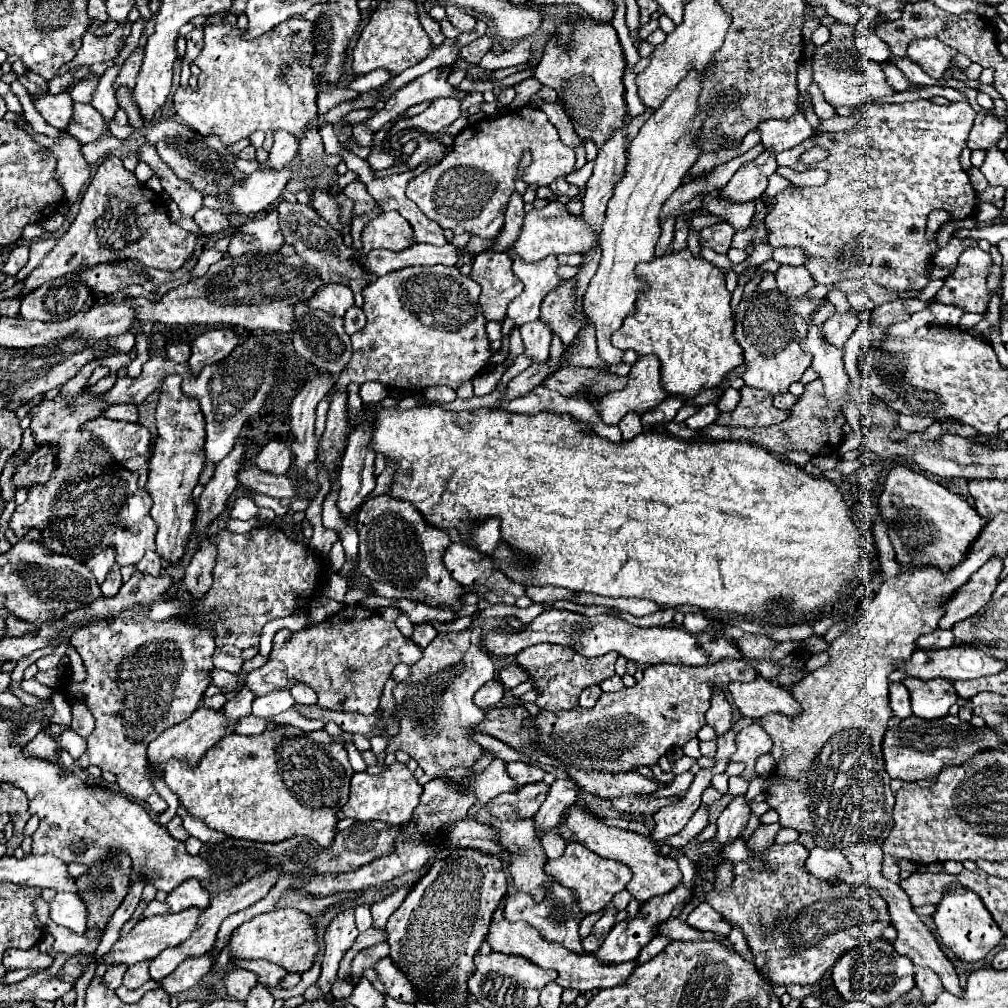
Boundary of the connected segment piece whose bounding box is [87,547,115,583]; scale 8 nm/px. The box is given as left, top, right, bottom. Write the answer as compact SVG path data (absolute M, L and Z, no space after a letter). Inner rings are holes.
M107 547L103 553L91 557L87 561L87 567L91 569L91 573L97 579L97 583L103 583L107 573L109 573L109 569L113 567L113 563L115 563L115 551L113 551L113 547Z

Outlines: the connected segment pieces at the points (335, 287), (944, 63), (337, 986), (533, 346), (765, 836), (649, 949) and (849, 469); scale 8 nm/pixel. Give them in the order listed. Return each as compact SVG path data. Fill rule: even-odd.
M333 283L333 285L327 285L323 287L321 291L315 293L315 299L311 299L311 307L313 309L323 309L325 313L333 315L333 317L343 317L345 311L349 307L353 307L353 293L347 285L339 285L339 283Z
M923 39L911 43L907 55L911 61L923 67L923 71L927 71L931 77L941 79L945 75L945 69L951 65L951 59L957 55L957 51L937 39Z
M339 978L332 985L332 994L336 999L344 999L349 997L354 990L352 984L343 982Z
M541 319L533 323L525 323L519 327L523 343L525 343L525 355L533 357L533 363L543 363L549 357L549 345L551 345L551 327L543 323Z
M779 823L770 825L760 824L755 831L755 835L749 839L747 847L755 849L755 851L767 851L773 845L773 839L777 835L777 831L781 829Z
M655 937L655 939L651 939L643 949L641 949L641 953L639 953L639 957L635 959L635 963L645 963L645 961L649 961L649 959L653 959L659 951L663 951L663 947L667 945L667 939L659 939L659 937Z
M857 458L851 461L840 460L835 469L844 475L855 473L862 465L862 461Z

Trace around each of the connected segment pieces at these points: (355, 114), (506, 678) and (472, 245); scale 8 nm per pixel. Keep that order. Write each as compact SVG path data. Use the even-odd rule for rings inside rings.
M360 109L357 111L351 111L345 116L345 121L350 124L360 123L364 120L374 116L376 110L372 109Z
M509 663L509 665L505 665L505 667L499 671L499 679L501 679L501 683L503 683L505 687L513 689L513 687L517 687L519 683L527 681L527 673L525 673L517 663Z
M473 235L465 251L471 251L471 253L483 253L483 251L487 251L491 245L493 245L493 241L483 241L483 239L479 239L477 235Z

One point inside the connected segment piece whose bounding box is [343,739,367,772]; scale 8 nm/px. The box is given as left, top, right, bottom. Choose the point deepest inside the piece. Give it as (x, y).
(354, 755)

